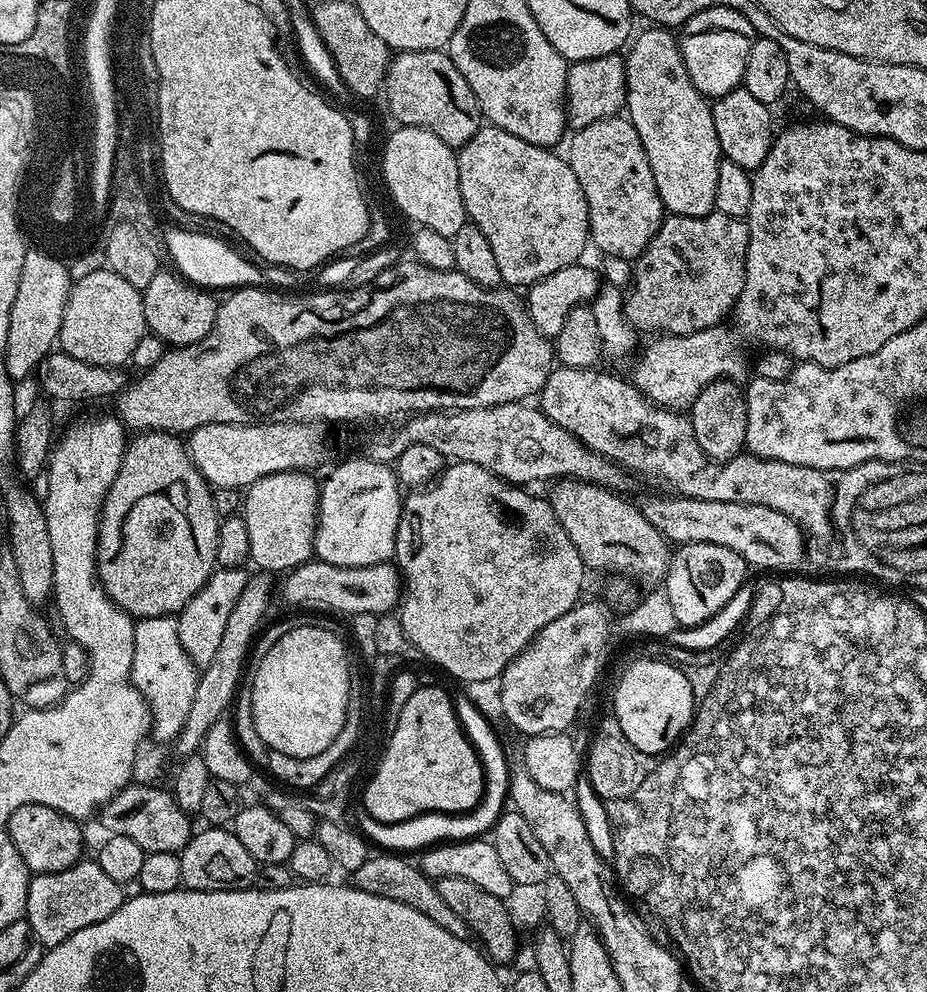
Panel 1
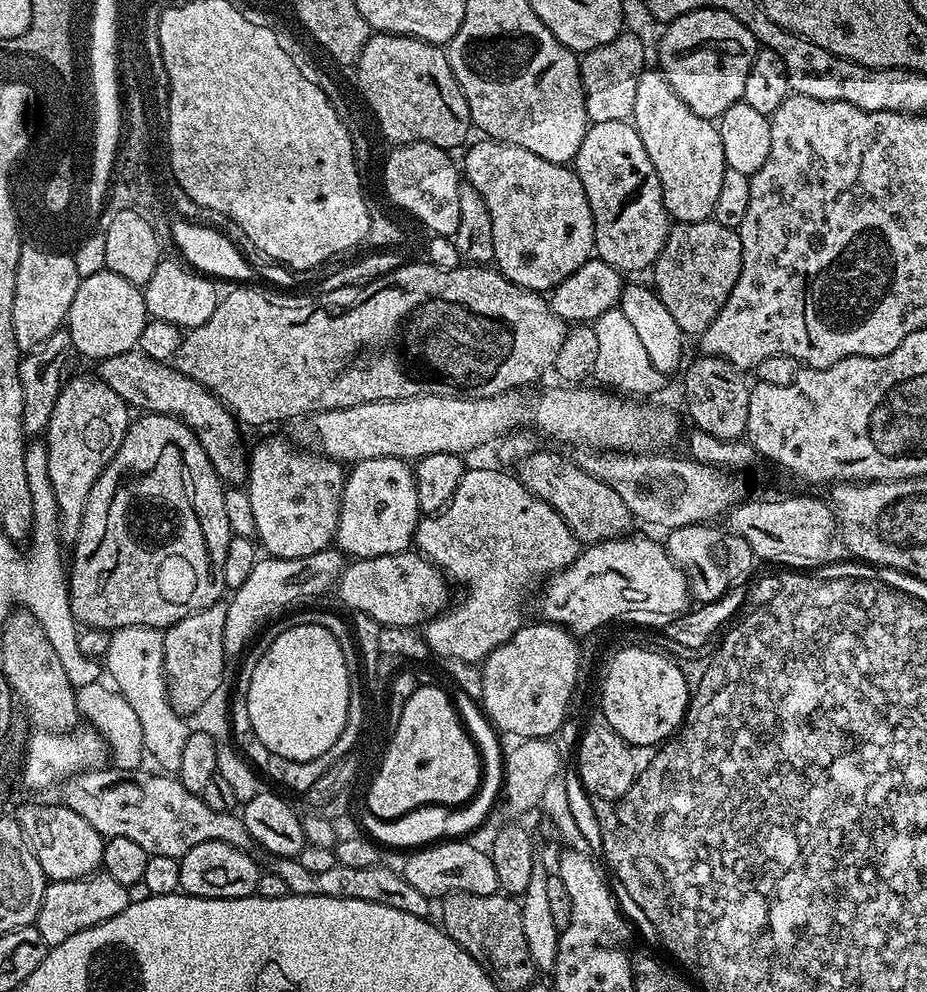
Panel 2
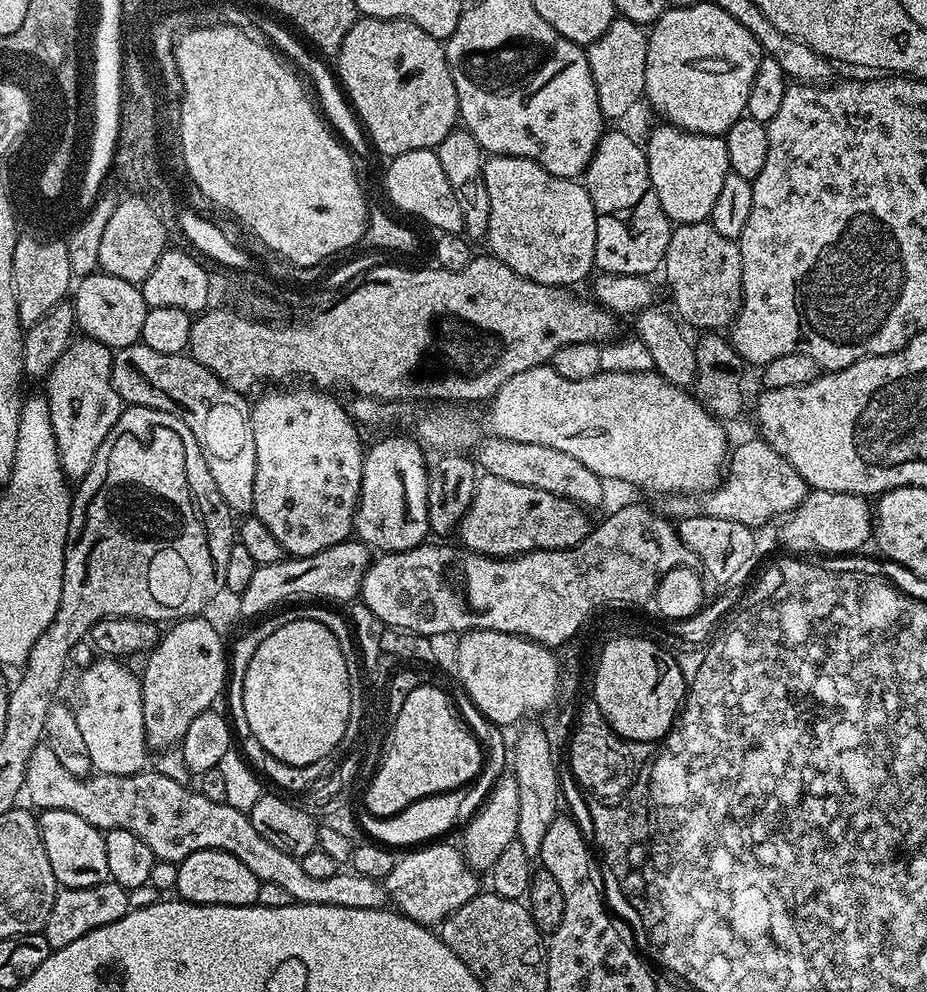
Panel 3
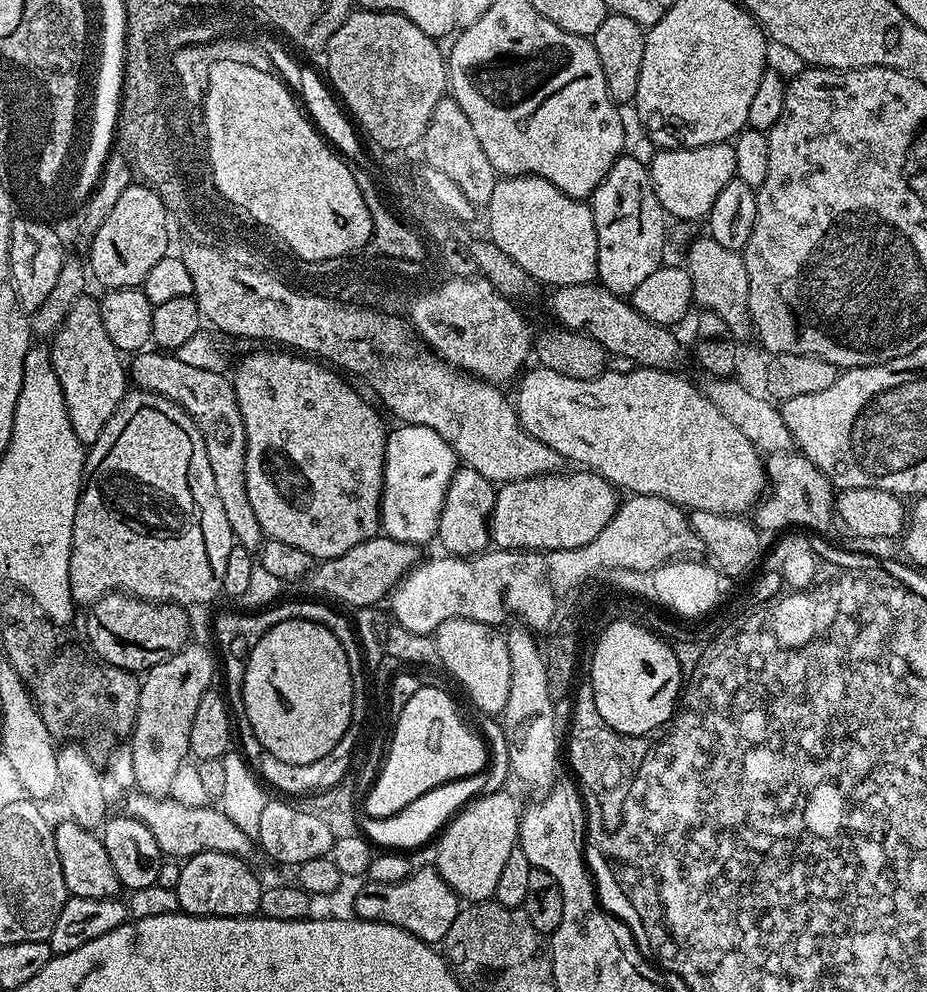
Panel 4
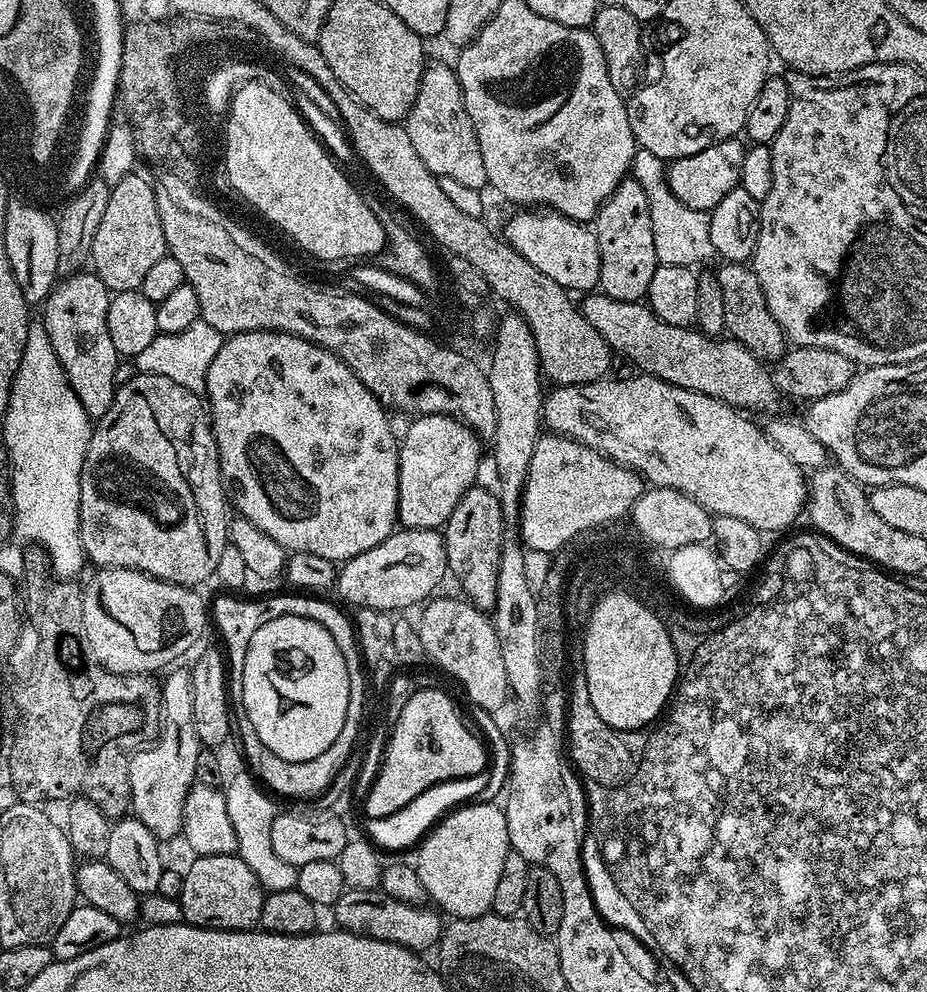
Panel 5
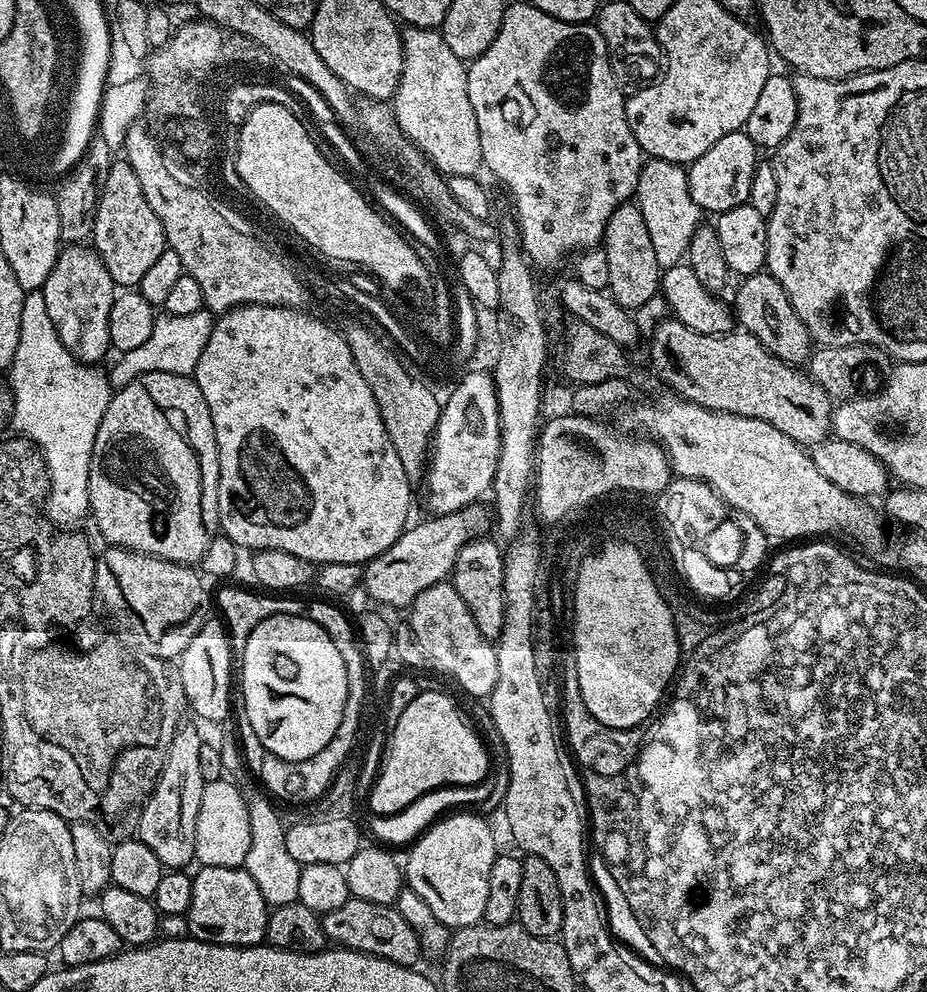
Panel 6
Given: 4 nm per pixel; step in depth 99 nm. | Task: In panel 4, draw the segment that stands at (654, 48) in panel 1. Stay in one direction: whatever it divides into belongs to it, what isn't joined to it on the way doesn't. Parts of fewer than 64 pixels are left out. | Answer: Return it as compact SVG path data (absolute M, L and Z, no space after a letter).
M707 144L701 148L665 148L657 151L648 164L648 173L654 186L654 194L665 213L676 220L700 220L722 194L722 189L734 179L734 150L732 144Z

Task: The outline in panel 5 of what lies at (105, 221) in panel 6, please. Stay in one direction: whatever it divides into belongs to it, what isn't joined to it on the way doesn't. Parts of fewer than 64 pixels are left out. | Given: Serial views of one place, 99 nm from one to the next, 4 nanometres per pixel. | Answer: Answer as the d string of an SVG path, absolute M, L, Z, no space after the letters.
M133 174L111 185L111 189L98 234L94 234L90 268L108 287L109 293L135 292L142 286L142 278L146 278L154 262L168 250L162 234L162 218L158 218L156 188L146 177Z

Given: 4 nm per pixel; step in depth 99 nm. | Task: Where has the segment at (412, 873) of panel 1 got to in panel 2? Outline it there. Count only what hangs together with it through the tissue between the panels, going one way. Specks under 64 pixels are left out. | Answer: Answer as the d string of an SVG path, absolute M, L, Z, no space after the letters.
M274 856L270 860L270 870L282 882L286 882L293 896L325 896L326 898L358 898L358 902L378 902L378 906L394 906L394 910L406 910L406 914L427 917L430 898L420 890L414 890L410 882L399 871L387 868L384 862L374 866L351 867L335 864L323 874L305 870L298 858Z

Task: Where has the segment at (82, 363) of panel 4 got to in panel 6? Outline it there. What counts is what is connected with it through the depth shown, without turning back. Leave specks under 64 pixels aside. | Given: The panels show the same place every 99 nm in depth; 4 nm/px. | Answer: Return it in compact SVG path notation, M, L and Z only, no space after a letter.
M87 243L61 247L60 256L54 262L54 270L50 270L42 291L46 298L49 320L57 328L57 336L61 339L62 346L82 363L99 365L99 360L110 352L110 306L114 306L114 298L118 291L117 284L110 278L110 270L106 270L106 262L102 262L95 248Z

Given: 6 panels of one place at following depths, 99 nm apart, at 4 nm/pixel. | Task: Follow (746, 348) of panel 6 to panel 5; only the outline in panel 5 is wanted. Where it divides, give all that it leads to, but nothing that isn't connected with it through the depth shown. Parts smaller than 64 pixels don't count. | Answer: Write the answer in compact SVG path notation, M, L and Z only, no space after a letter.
M588 294L579 301L578 307L613 353L628 356L629 362L637 364L641 373L718 398L737 410L764 408L778 400L773 373L769 369L767 372L760 359L736 340L706 336L692 326L670 326L670 322L662 322L644 302Z

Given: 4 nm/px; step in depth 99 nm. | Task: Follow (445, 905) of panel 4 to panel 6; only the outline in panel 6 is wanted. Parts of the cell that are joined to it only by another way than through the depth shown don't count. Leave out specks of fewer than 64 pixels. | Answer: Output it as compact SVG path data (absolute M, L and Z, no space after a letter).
M349 898L345 904L338 906L338 910L323 913L320 921L324 933L333 945L386 958L398 966L407 968L416 968L422 959L418 934L410 930L410 922L406 922L406 918L402 918L400 911L393 905Z

